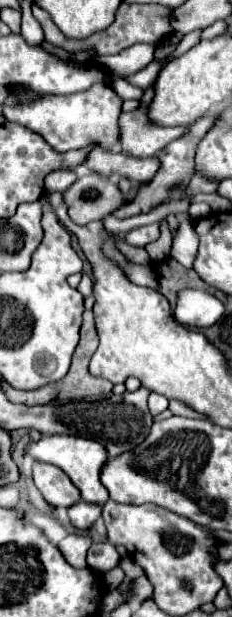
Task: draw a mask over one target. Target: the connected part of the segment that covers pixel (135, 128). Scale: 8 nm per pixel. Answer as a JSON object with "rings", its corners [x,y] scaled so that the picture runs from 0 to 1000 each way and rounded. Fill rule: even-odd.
{"rings":[[[634,170],[530,183],[513,203],[522,238],[573,254],[659,254],[703,238],[720,238],[720,232],[806,216],[806,206],[685,206],[677,199],[651,199],[634,186]]]}

